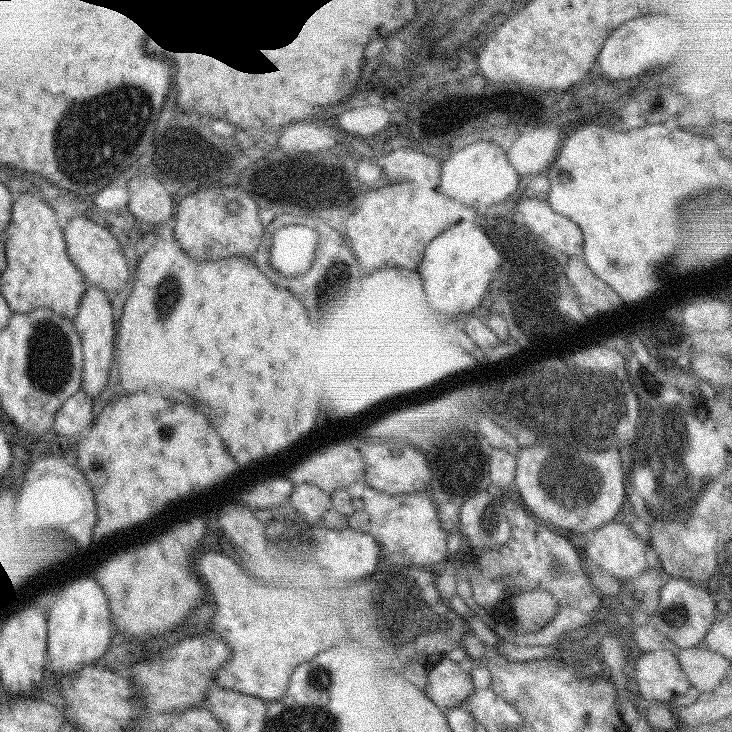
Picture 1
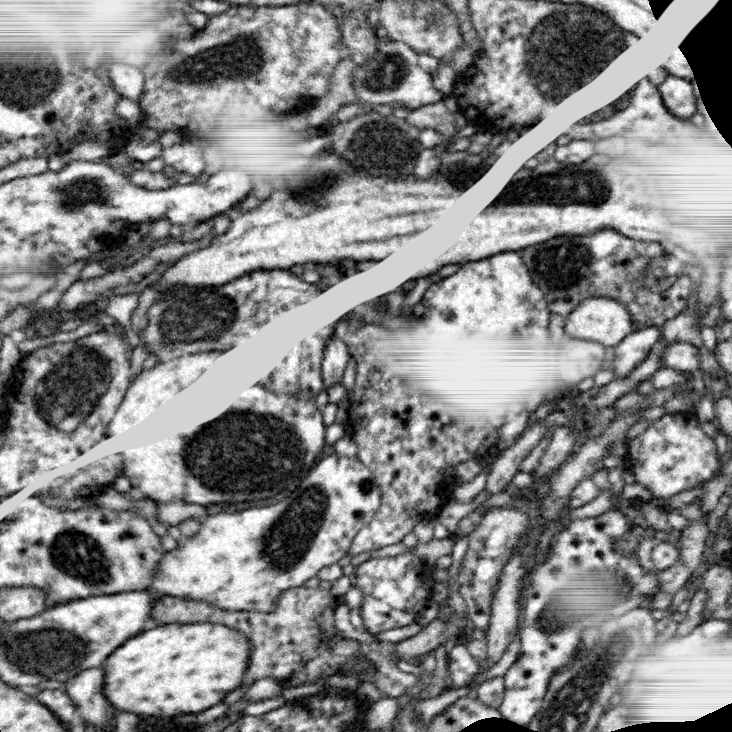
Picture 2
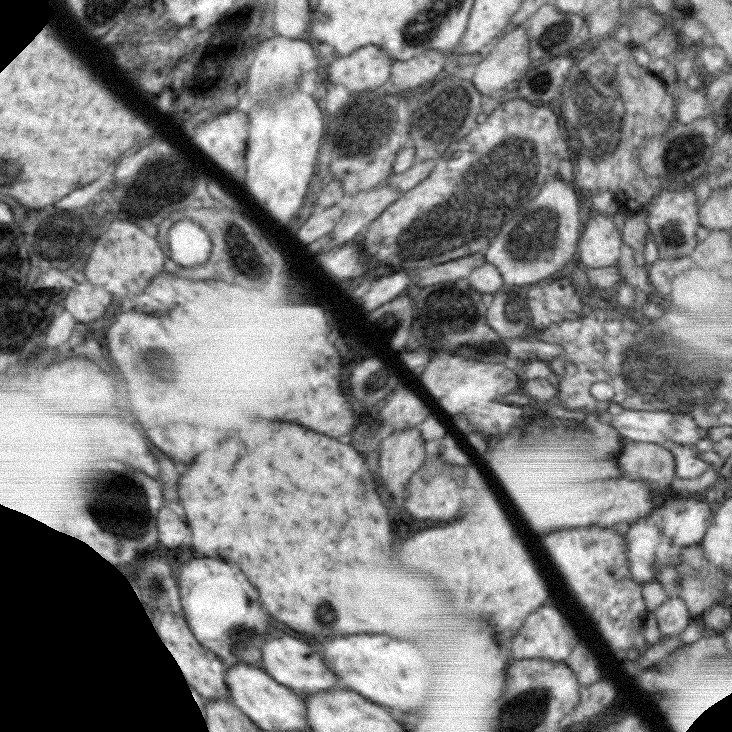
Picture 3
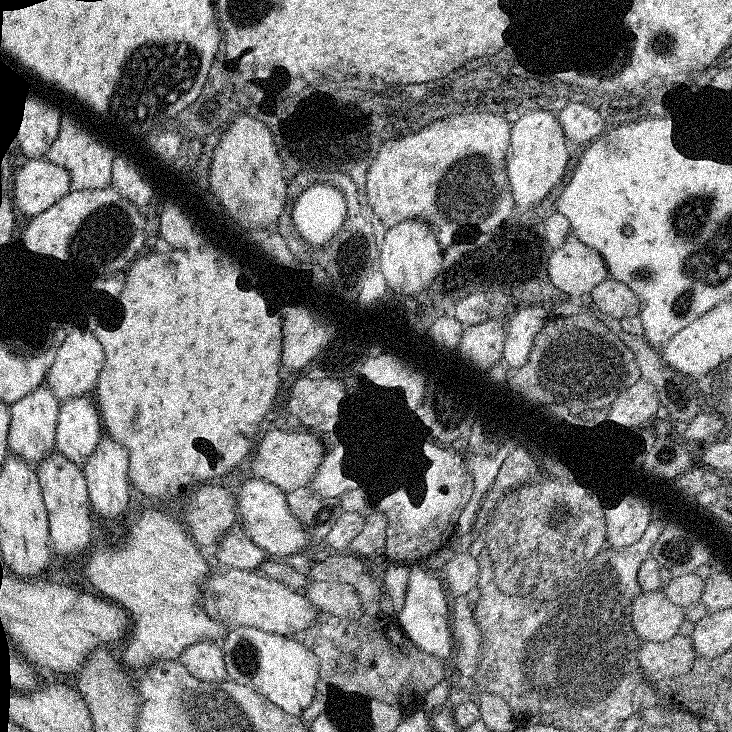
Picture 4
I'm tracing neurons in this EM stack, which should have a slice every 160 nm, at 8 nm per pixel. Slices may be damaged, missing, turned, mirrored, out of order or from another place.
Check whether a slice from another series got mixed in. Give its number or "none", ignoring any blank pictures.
2

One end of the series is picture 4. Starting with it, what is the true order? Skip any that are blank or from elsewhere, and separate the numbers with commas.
4, 3, 1

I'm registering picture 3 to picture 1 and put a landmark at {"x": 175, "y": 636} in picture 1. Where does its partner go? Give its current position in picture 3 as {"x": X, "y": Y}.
{"x": 468, "y": 622}

